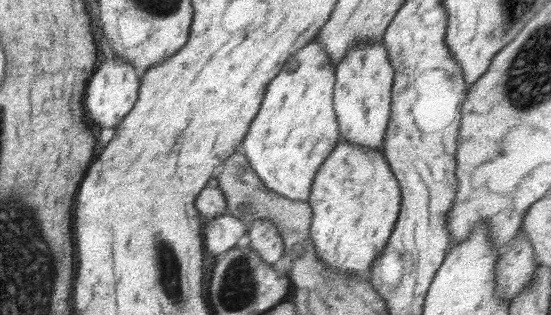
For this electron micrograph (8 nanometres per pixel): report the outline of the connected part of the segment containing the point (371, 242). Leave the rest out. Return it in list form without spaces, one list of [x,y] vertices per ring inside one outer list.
[[[340,140],[321,164],[308,198],[313,210],[309,236],[325,268],[342,276],[367,277],[395,228],[402,205],[398,185],[381,151],[355,147]]]

